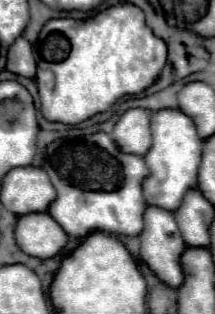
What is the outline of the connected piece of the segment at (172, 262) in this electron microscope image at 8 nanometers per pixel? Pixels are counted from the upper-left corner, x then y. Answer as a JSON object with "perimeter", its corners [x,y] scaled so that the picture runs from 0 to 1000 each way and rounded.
{"perimeter":[[[684,656],[665,701],[674,726],[647,745],[656,828],[795,917],[842,911],[833,822],[860,796],[860,771],[833,745],[805,675],[740,656]]]}

